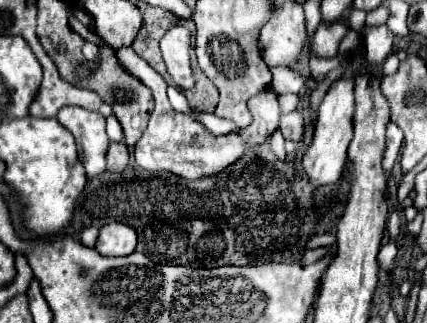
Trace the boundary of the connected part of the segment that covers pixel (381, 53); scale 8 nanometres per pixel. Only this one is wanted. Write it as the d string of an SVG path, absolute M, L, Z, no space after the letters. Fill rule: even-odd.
M386 25L370 27L364 31L364 47L366 47L366 59L372 65L382 63L392 53L392 31Z

